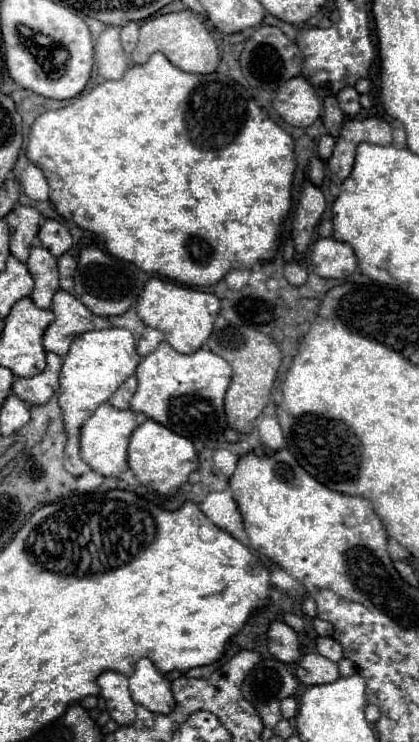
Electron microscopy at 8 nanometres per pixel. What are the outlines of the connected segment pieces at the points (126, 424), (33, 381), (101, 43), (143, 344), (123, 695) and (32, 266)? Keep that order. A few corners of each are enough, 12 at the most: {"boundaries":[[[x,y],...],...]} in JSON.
{"boundaries":[[[108,402],[84,422],[80,456],[102,476],[120,476],[128,438],[144,414]],[[46,354],[46,368],[16,378],[12,392],[26,404],[46,404],[58,390],[62,360]],[[108,26],[94,46],[98,74],[120,80],[128,56],[120,30]],[[146,328],[136,344],[140,356],[150,354],[162,340],[160,330]],[[118,672],[98,678],[108,714],[120,724],[134,722],[136,704],[128,678]],[[40,244],[26,262],[32,278],[32,300],[50,308],[58,284],[58,264]]]}

